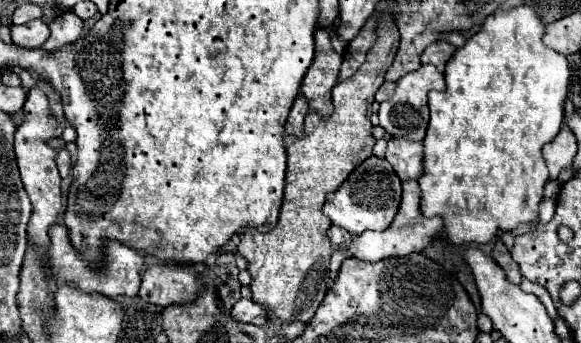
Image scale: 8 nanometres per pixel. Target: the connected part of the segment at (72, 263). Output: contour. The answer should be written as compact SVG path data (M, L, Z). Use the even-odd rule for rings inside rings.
M54 223L50 227L50 249L48 249L48 261L46 265L50 267L50 273L58 279L58 283L70 283L70 285L76 285L80 287L82 291L86 293L102 293L106 297L118 297L118 295L126 295L126 297L134 297L140 289L140 279L142 279L142 267L144 267L144 257L122 245L122 243L106 243L106 249L104 249L104 257L106 257L106 263L100 271L94 271L90 269L82 259L80 255L74 251L74 247L70 245L68 241L68 229Z

